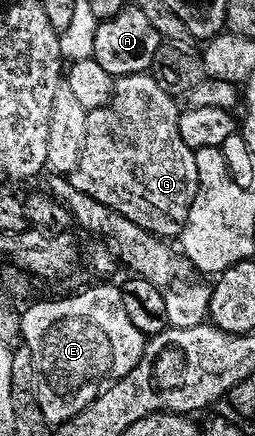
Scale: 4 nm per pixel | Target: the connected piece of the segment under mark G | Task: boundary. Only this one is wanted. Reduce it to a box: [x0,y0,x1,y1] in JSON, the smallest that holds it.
[70,72,199,238]

